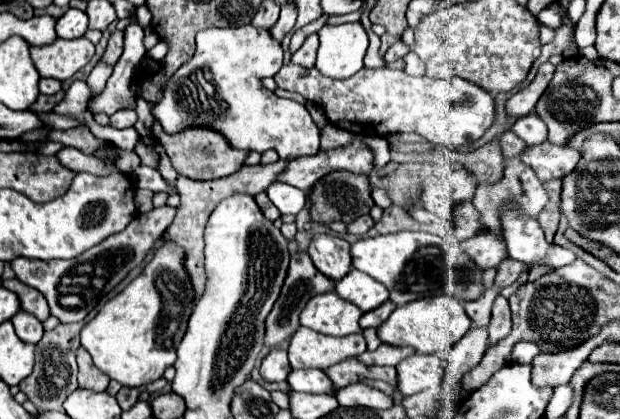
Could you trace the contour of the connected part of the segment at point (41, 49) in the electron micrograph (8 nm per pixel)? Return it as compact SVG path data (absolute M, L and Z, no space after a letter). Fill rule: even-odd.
M57 38L47 46L31 46L31 58L45 78L67 80L79 72L95 54L95 44L83 38Z

